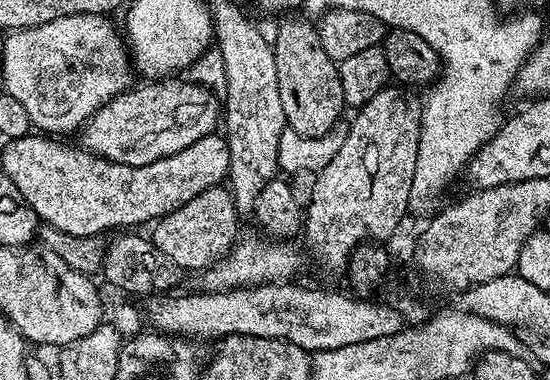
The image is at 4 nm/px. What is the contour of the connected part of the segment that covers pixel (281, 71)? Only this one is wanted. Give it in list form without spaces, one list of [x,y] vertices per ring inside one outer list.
[[[302,19],[285,21],[279,33],[273,36],[277,90],[281,90],[281,110],[285,110],[287,127],[305,138],[317,138],[335,129],[345,105],[339,65],[325,54],[316,25],[310,19]]]

